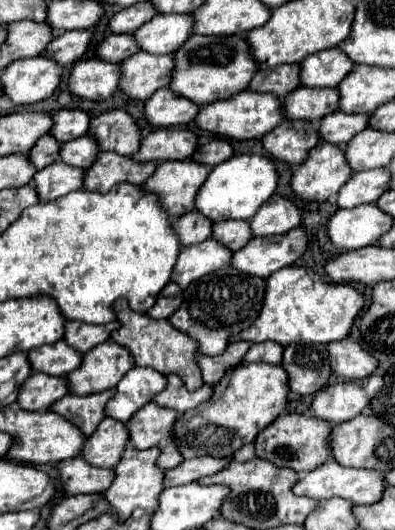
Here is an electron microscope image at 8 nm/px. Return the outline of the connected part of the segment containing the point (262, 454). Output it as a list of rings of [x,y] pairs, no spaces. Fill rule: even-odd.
[[[304,414],[278,416],[270,426],[266,426],[266,430],[262,430],[262,434],[258,434],[256,456],[274,462],[276,466],[292,468],[298,474],[306,474],[330,458],[330,452],[326,448],[326,438],[330,434],[330,428],[332,428],[330,422]]]

